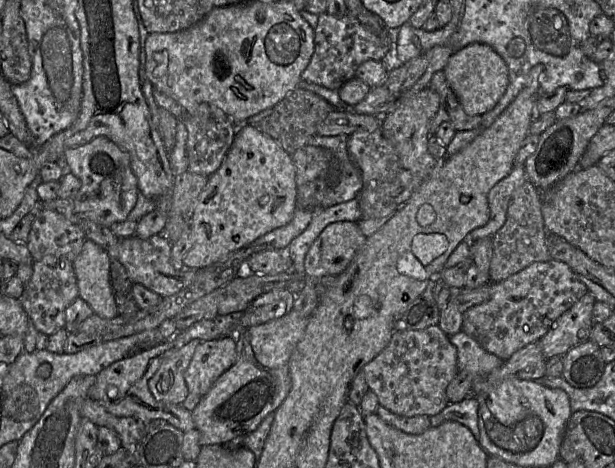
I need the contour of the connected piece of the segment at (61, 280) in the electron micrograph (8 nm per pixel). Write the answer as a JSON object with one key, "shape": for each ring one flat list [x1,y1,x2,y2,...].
{"shape":[[60,257,54,267,41,261,33,261,32,270,31,279,25,285,19,300,35,328,50,336,64,328,65,311,79,297,73,263,66,257]]}

